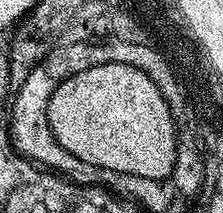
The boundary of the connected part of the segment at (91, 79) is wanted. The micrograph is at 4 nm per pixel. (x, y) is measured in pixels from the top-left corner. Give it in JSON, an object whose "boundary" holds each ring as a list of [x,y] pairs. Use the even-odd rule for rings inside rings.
{"boundary":[[[104,59],[98,67],[90,67],[76,75],[70,75],[57,87],[50,99],[48,122],[50,123],[50,131],[54,131],[54,139],[58,139],[58,143],[62,143],[62,147],[66,151],[70,151],[72,158],[79,162],[81,166],[86,163],[94,163],[94,167],[102,167],[106,171],[122,171],[126,175],[142,175],[142,179],[154,179],[155,181],[162,181],[172,176],[178,144],[177,125],[162,91],[156,85],[155,76],[147,68],[138,65],[127,65],[126,63],[112,63]]]}

